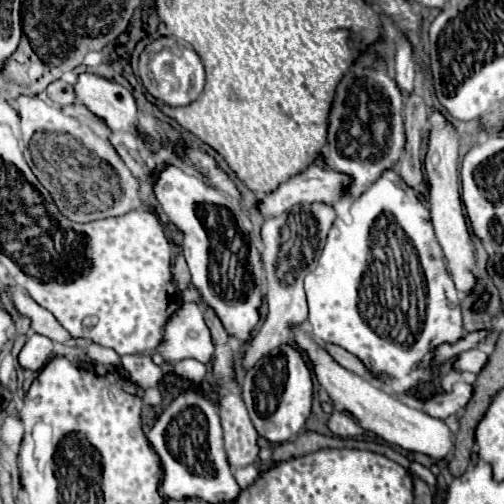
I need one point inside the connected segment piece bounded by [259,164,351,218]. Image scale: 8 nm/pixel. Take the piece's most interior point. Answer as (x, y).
(317, 184)

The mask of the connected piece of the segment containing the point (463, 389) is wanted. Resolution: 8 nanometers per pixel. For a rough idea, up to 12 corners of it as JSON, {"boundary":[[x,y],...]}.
{"boundary":[[455,382],[451,392],[421,400],[423,412],[445,420],[463,412],[473,386]]}

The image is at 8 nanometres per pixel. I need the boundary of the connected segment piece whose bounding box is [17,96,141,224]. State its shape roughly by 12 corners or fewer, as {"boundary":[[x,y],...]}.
{"boundary":[[19,96],[31,170],[65,218],[141,206],[111,144]]}

